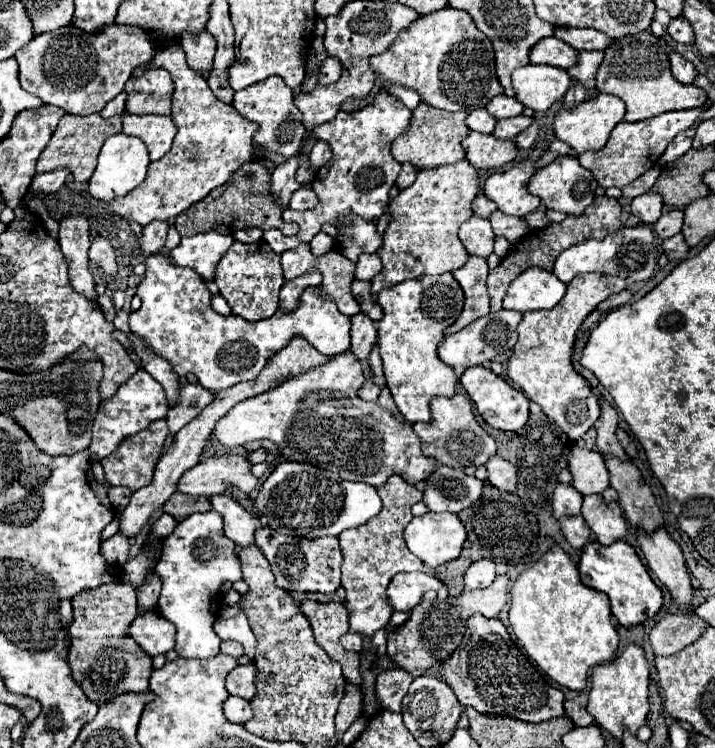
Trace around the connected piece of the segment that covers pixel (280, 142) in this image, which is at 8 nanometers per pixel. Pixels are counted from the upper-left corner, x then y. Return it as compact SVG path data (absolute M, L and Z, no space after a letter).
M269 76L263 82L251 84L249 88L235 92L233 106L241 112L241 116L259 124L259 132L255 134L255 144L263 150L263 156L273 164L281 164L283 160L293 156L301 146L305 136L301 112L293 104L293 90L285 84L285 80L281 80L281 76Z

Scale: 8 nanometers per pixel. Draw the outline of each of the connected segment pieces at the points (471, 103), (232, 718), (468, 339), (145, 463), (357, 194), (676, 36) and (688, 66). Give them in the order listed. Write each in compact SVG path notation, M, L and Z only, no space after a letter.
M449 6L419 16L409 28L397 34L395 42L383 54L371 56L369 62L377 76L377 88L383 84L413 88L425 104L441 110L471 112L485 106L493 96L503 94L495 76L491 40L479 32L465 10Z
M229 696L229 702L225 702L225 716L229 722L245 726L249 722L249 718L253 716L253 710L247 700L241 700L237 696Z
M499 310L499 312L489 312L483 318L477 318L463 330L449 334L443 338L439 344L439 358L449 364L449 366L477 366L489 362L493 356L503 354L511 350L517 342L517 324L521 322L521 312L511 312L511 310Z
M163 418L161 422L153 422L151 428L124 439L121 446L117 446L117 454L109 454L101 460L101 464L105 468L107 482L113 486L127 486L129 490L139 490L139 488L147 486L153 478L153 470L161 456L165 438L167 438L167 420Z
M379 90L375 100L363 106L361 110L353 110L353 112L339 110L339 114L333 120L313 128L315 136L319 140L325 140L333 150L333 158L329 160L327 170L321 168L313 180L313 190L319 198L319 204L311 210L285 208L283 222L297 224L299 226L297 234L285 236L283 232L273 228L263 232L262 239L274 252L281 254L298 246L300 240L311 241L313 236L321 231L323 224L341 226L341 220L347 214L355 214L361 216L363 220L357 220L341 228L341 234L345 234L345 240L341 242L339 248L341 254L355 262L359 254L375 253L375 250L381 246L381 236L377 234L377 228L371 222L385 214L389 204L389 190L395 184L401 168L401 164L391 156L391 142L401 134L405 134L409 130L409 124L411 124L411 110L405 108L405 104L401 104L399 98L391 96L385 90Z
M673 18L671 22L669 22L669 28L667 28L667 32L669 32L669 36L675 40L675 42L679 42L679 44L691 44L693 42L693 28L691 28L691 24L685 20L685 18Z
M673 52L671 56L669 56L669 62L671 62L671 72L673 72L673 76L681 82L681 84L693 84L695 82L695 78L697 78L697 68L695 68L695 64L693 62L689 62L687 58L683 58L681 54L677 54L677 52Z

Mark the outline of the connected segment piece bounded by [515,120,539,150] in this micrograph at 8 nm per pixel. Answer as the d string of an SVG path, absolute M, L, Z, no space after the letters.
M533 120L533 124L529 126L529 128L525 128L517 138L515 138L515 144L519 146L519 148L533 148L533 144L537 142L537 132L539 132L539 124L537 124L537 120Z

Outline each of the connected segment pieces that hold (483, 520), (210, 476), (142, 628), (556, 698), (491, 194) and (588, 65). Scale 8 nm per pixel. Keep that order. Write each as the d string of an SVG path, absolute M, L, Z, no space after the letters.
M485 482L481 498L473 506L461 510L459 518L461 518L463 526L467 528L467 540L463 544L461 556L457 560L441 564L435 570L435 576L447 584L449 594L453 594L453 596L457 596L463 590L463 574L471 562L475 562L479 558L489 558L489 560L497 560L497 562L517 564L517 562L529 558L537 548L537 532L539 532L537 518L525 510L525 506L517 494L501 492L499 488L493 488L489 482Z
M213 456L191 470L187 470L177 484L177 490L191 496L215 496L223 494L227 486L237 486L243 492L251 492L257 486L257 478L249 472L251 464L247 456Z
M143 612L129 626L131 638L151 656L167 654L175 646L175 628L155 612Z
M481 614L467 622L467 634L453 656L441 666L441 678L447 682L463 706L473 706L481 714L501 714L523 722L543 722L565 716L563 692L553 688L529 658L513 644L501 620L489 620Z
M539 142L531 154L531 158L507 172L495 172L485 180L483 194L497 204L497 208L505 214L527 216L537 210L541 200L527 192L527 182L533 176L535 158L541 158L547 148L547 142Z
M577 50L575 66L567 68L567 74L579 80L587 90L595 88L595 72L603 60L601 50Z

